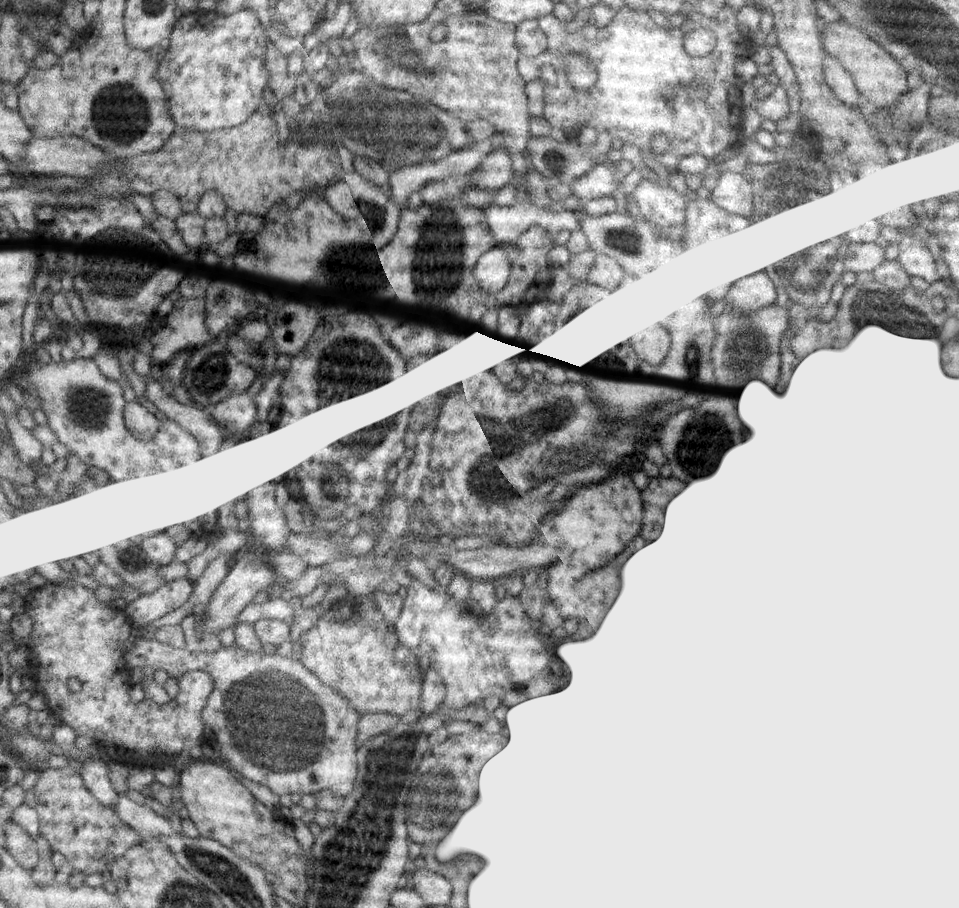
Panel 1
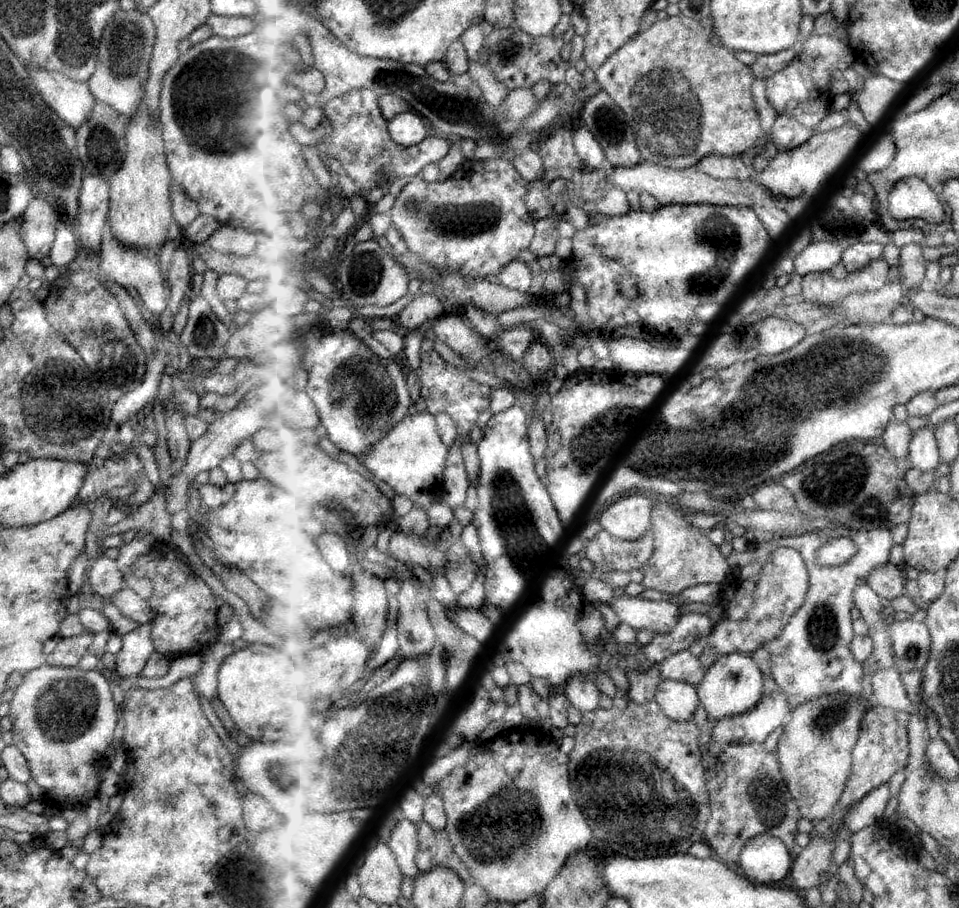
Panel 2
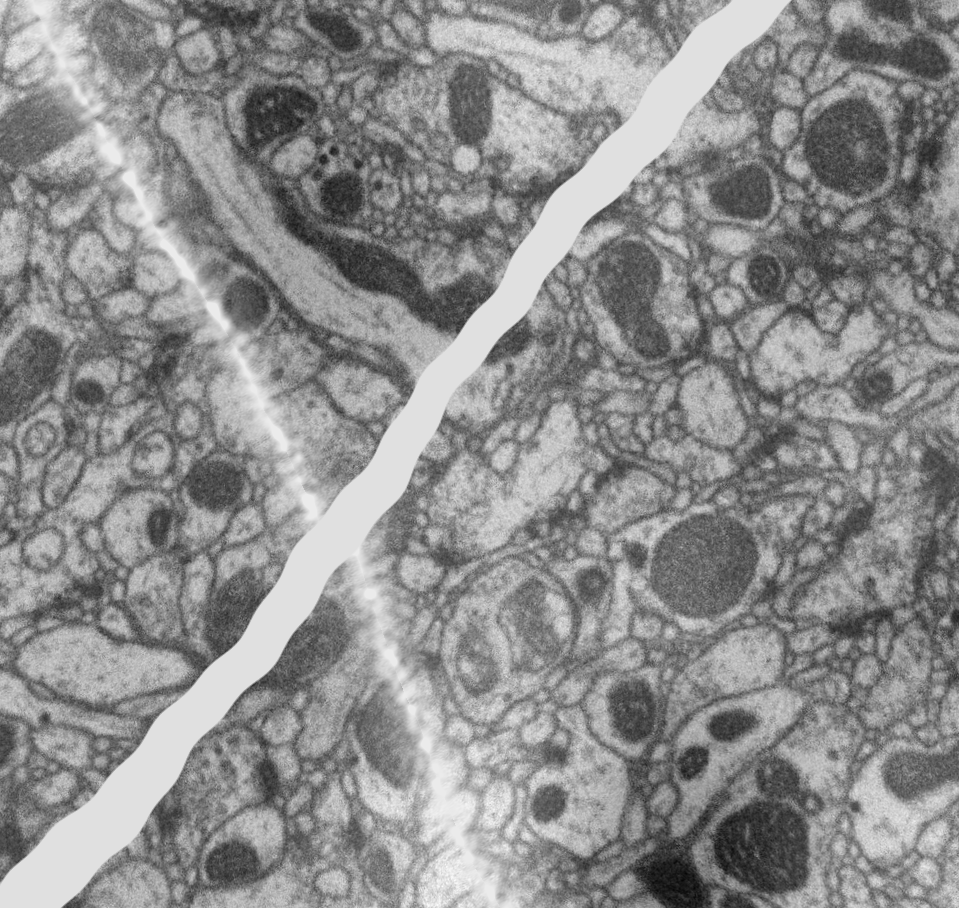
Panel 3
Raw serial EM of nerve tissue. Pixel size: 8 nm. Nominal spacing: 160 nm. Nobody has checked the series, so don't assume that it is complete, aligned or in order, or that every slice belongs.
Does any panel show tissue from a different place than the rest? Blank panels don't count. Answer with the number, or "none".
none

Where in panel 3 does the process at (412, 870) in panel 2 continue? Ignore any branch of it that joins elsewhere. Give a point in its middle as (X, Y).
(536, 733)

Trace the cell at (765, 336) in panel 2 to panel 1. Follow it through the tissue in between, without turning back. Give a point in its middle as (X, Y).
(651, 341)

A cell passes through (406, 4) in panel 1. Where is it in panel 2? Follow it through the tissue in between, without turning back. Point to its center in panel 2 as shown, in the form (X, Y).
(755, 9)

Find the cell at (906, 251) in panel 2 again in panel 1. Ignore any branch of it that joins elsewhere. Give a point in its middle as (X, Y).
(734, 192)

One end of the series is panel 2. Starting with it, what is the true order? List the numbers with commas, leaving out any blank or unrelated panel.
2, 3, 1

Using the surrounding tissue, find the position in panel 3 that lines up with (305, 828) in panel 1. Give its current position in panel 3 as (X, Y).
(666, 664)

